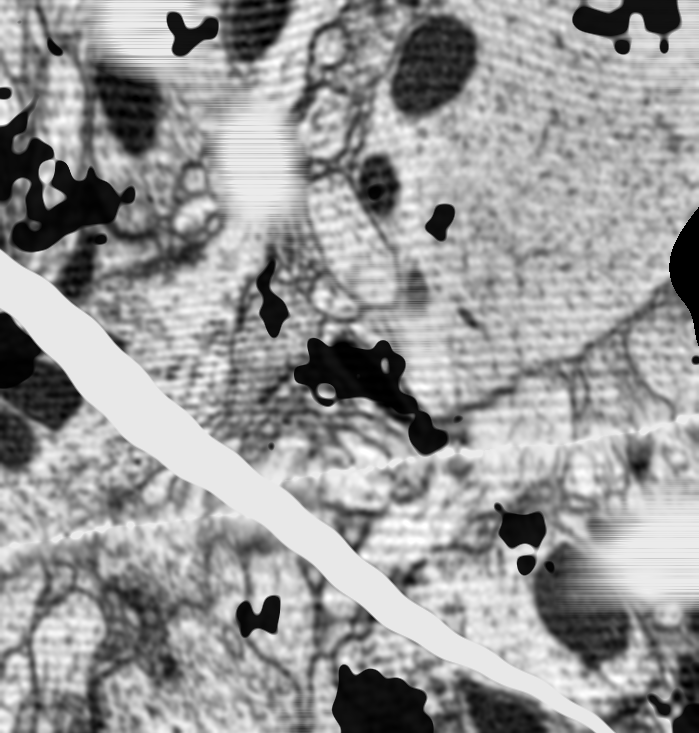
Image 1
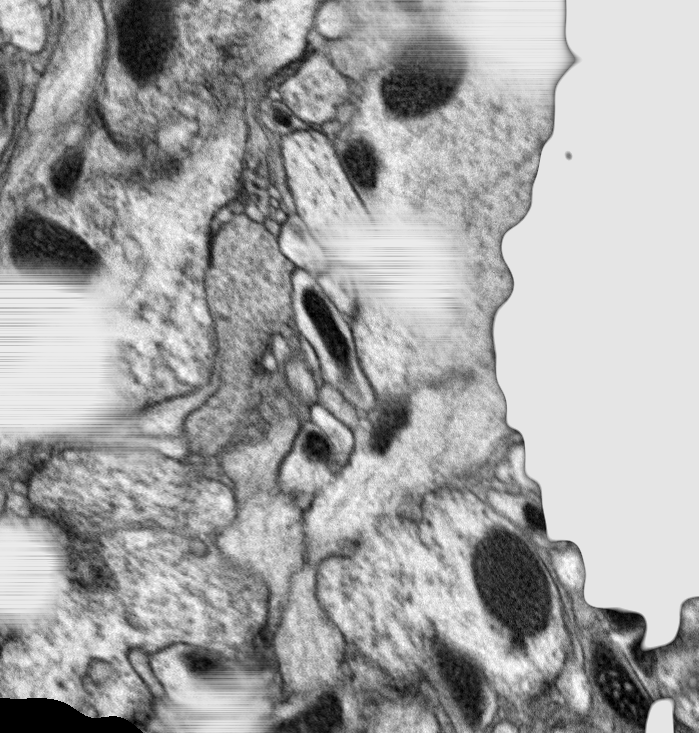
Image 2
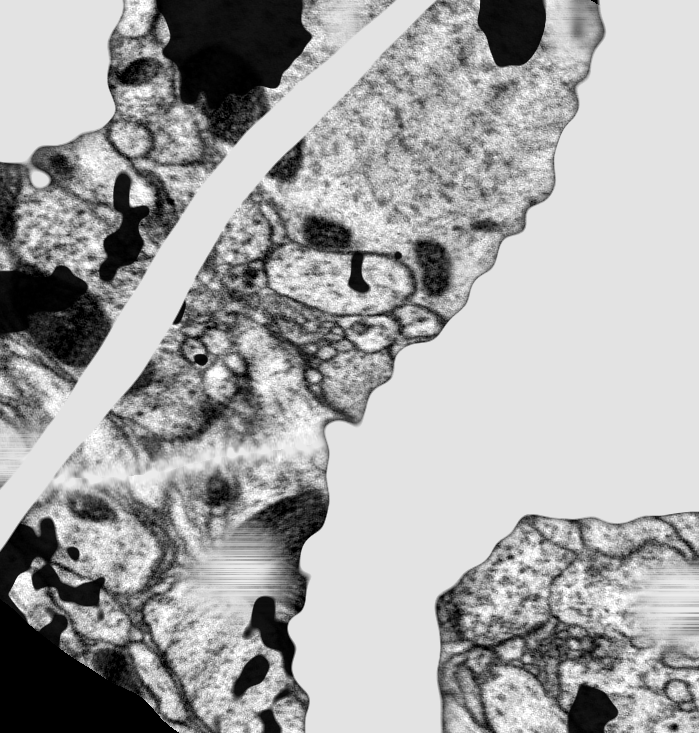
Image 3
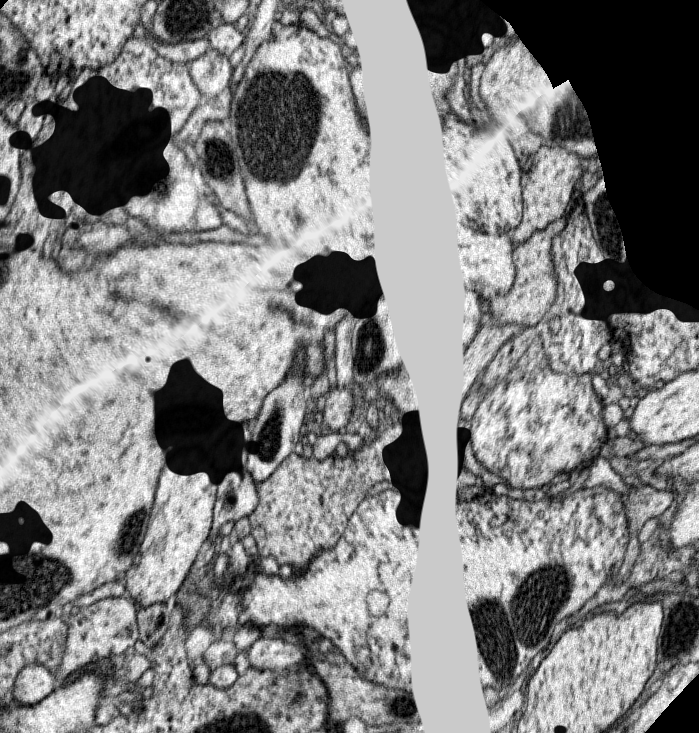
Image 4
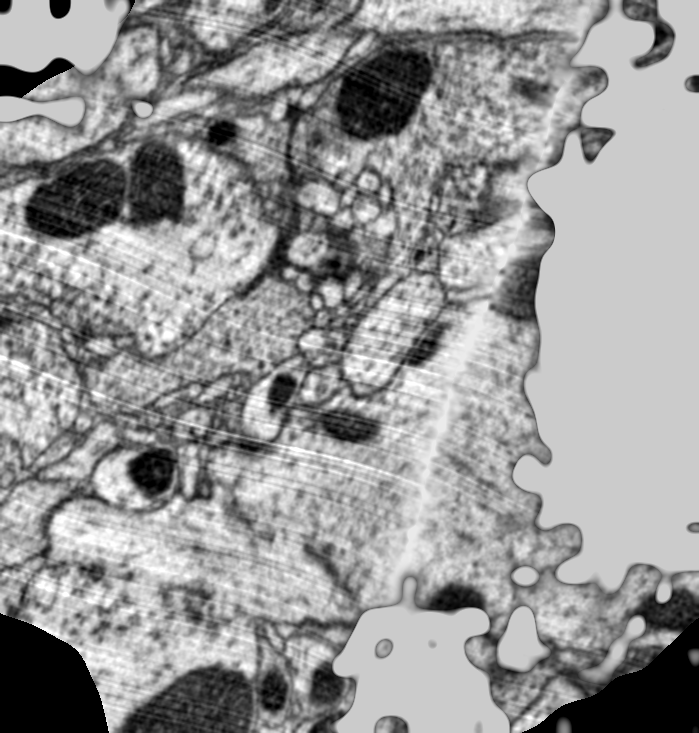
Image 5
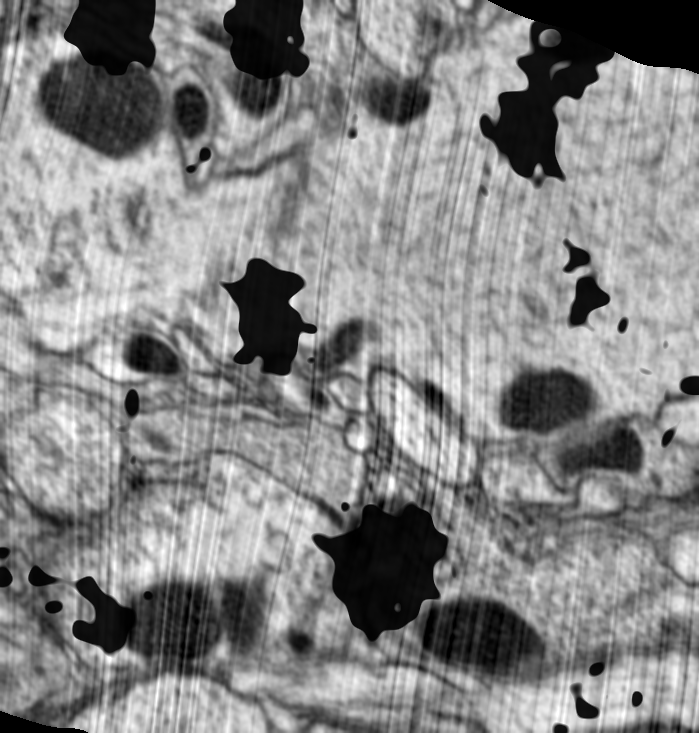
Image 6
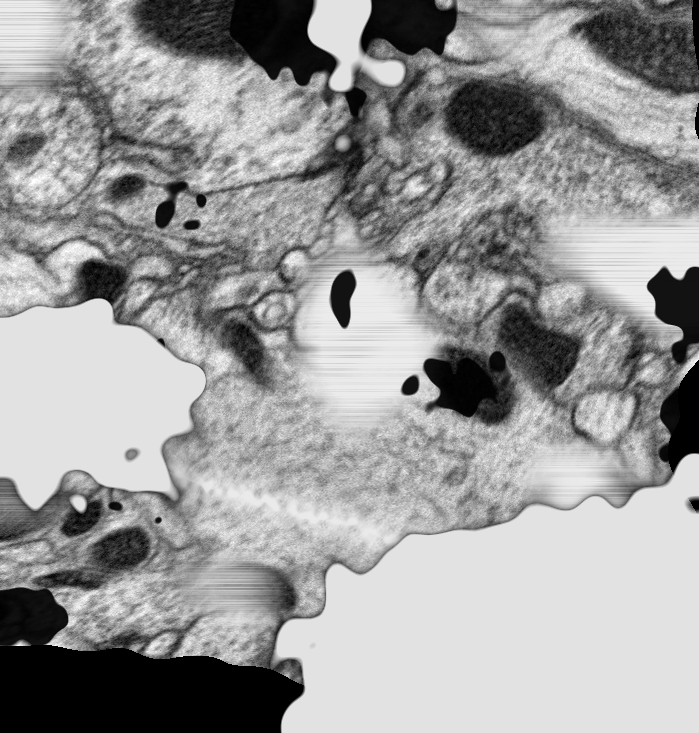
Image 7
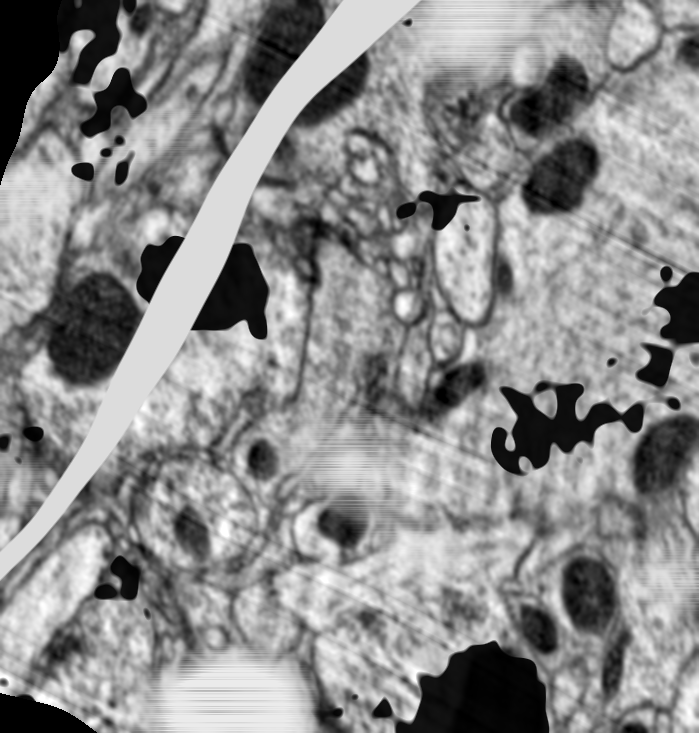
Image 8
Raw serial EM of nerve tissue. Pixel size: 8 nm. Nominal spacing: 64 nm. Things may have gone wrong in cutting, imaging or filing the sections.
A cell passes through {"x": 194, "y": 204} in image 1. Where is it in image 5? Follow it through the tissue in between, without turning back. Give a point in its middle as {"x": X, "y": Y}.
{"x": 323, "y": 198}

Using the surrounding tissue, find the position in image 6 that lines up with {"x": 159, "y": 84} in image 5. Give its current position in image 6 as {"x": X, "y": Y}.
{"x": 262, "y": 712}

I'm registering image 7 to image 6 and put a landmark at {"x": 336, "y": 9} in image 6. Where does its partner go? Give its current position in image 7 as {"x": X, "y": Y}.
{"x": 162, "y": 631}

